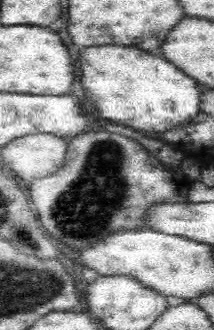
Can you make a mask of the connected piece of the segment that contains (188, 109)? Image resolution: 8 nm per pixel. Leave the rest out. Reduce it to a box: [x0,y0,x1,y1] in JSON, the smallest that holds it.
[78,45,198,133]

